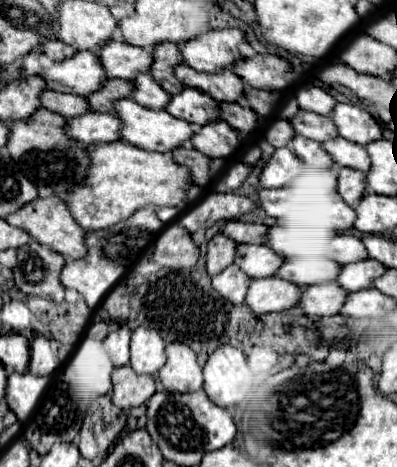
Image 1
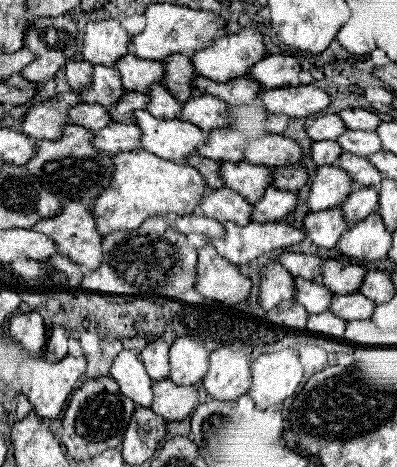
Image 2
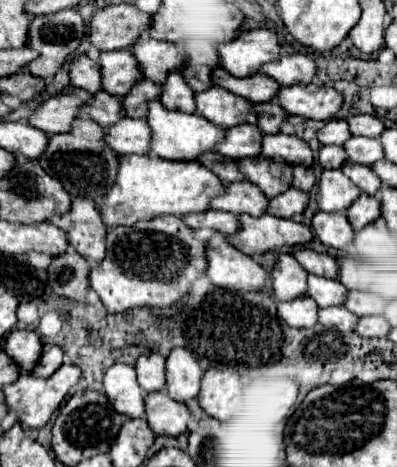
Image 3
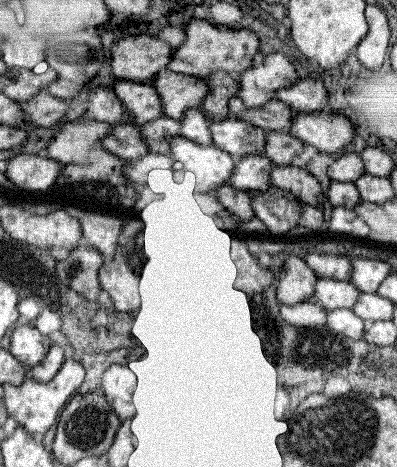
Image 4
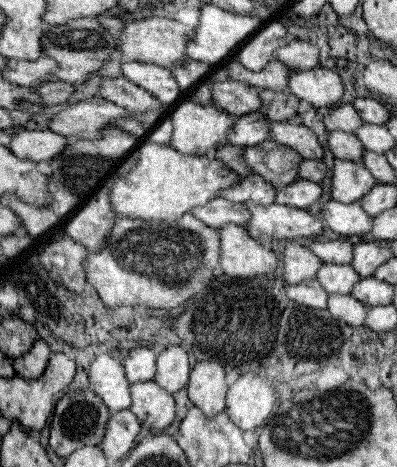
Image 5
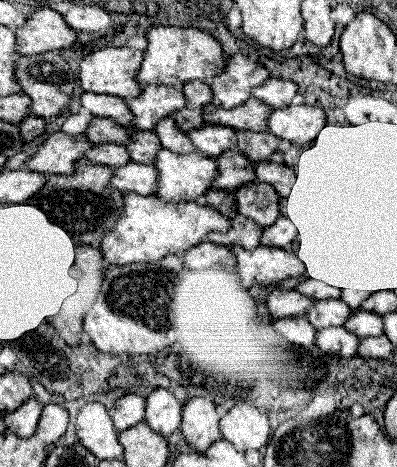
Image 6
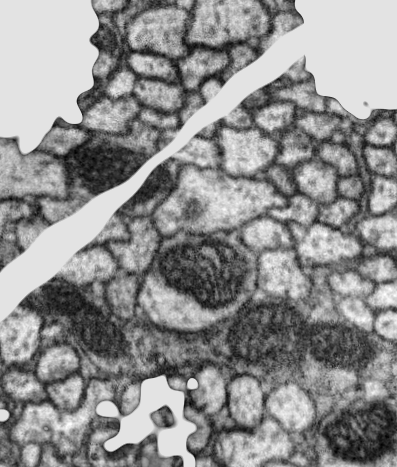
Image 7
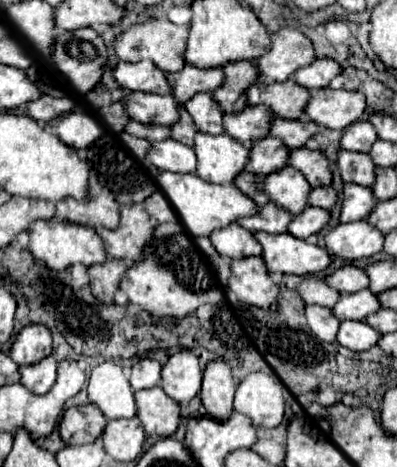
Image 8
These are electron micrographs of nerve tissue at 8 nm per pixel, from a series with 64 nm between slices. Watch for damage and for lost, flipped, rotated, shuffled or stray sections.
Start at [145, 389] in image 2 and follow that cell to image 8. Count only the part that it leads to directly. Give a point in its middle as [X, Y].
[110, 391]

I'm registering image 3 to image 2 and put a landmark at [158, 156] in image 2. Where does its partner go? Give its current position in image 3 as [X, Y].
[153, 153]

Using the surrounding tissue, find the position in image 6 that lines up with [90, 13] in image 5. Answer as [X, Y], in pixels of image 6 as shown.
[45, 45]

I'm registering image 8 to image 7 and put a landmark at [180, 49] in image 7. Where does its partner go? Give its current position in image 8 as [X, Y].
[167, 63]

